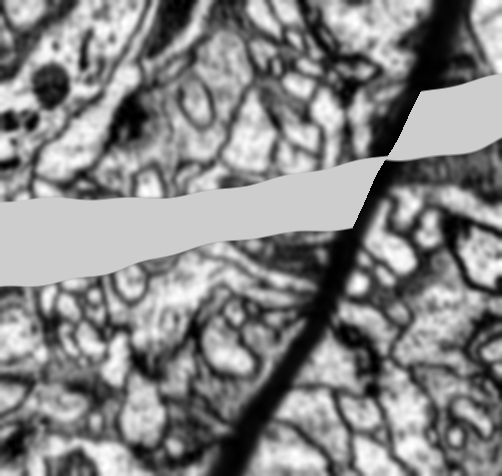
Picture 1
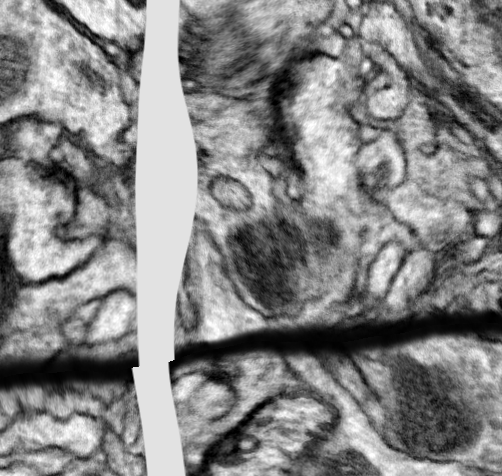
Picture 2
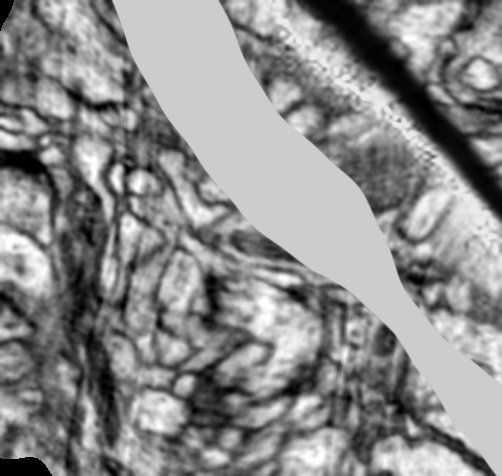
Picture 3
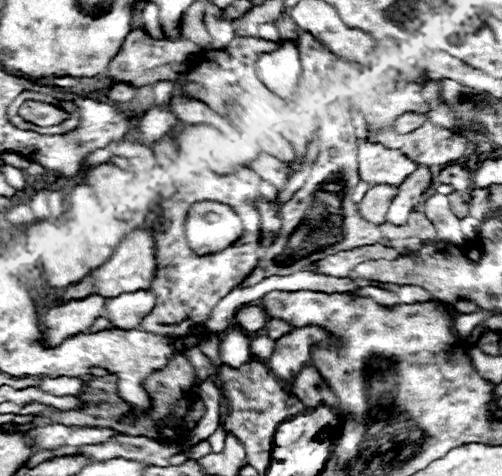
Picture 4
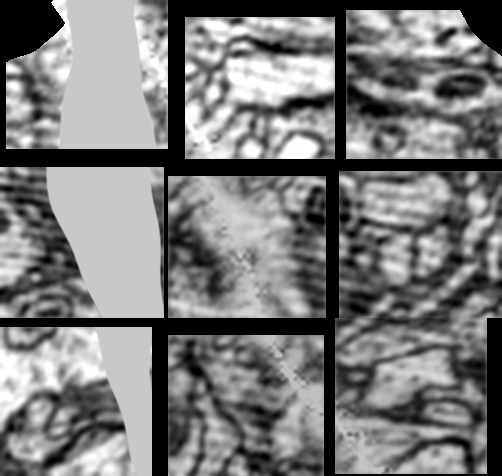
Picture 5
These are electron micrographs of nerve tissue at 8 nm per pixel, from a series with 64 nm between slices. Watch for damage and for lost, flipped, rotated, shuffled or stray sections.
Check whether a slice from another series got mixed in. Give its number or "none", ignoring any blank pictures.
none

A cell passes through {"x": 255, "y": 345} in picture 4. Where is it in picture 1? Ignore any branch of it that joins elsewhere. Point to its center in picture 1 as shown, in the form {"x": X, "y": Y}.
{"x": 387, "y": 278}

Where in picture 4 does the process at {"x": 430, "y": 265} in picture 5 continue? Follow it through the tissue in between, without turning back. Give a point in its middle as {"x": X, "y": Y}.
{"x": 408, "y": 194}

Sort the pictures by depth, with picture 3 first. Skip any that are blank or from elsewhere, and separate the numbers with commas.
3, 2, 5, 1, 4

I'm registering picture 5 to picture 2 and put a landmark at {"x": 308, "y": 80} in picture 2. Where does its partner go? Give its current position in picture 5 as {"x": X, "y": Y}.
{"x": 202, "y": 226}

